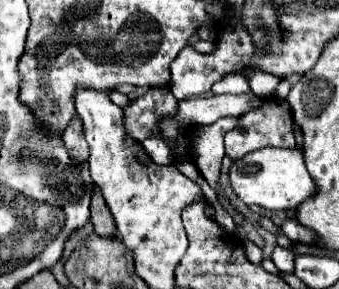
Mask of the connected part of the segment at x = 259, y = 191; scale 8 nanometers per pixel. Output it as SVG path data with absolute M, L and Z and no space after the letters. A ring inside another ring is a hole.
M263 148L247 154L243 160L235 160L231 168L231 184L245 204L257 204L267 210L295 210L317 192L315 180L305 168L303 152L297 148Z

